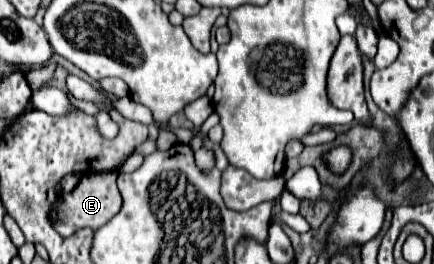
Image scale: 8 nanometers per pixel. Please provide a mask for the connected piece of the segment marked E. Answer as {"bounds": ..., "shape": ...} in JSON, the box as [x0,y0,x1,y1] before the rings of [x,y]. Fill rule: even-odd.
{"bounds":[52,170,122,238],"shape":[[[110,170],[110,172],[88,172],[88,174],[84,174],[80,184],[70,194],[64,194],[60,198],[60,202],[56,204],[56,208],[52,210],[52,226],[54,226],[54,230],[62,238],[68,238],[80,228],[98,230],[112,216],[116,216],[120,206],[122,206],[122,198],[120,198],[120,192],[118,192],[118,186],[116,186],[116,178],[118,178],[116,170],[114,172]]]}

